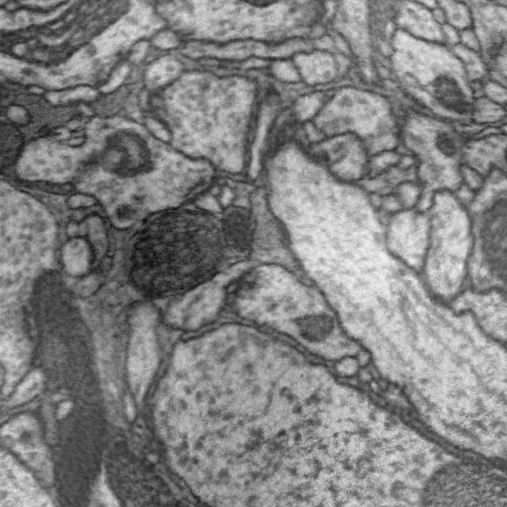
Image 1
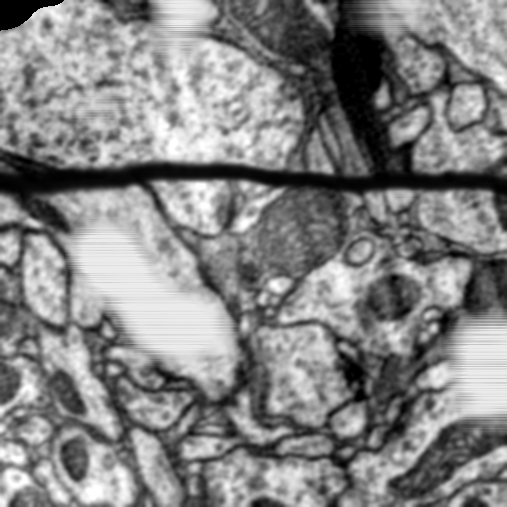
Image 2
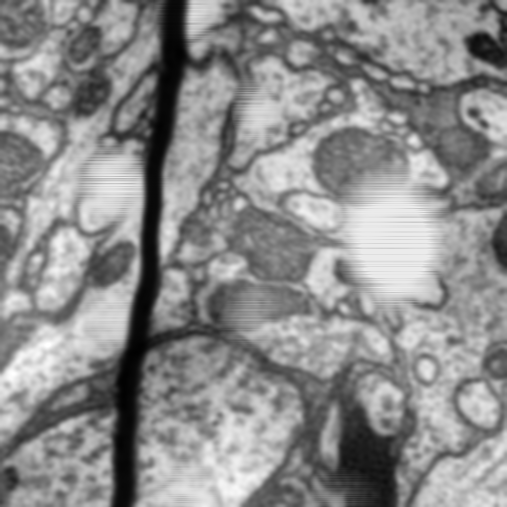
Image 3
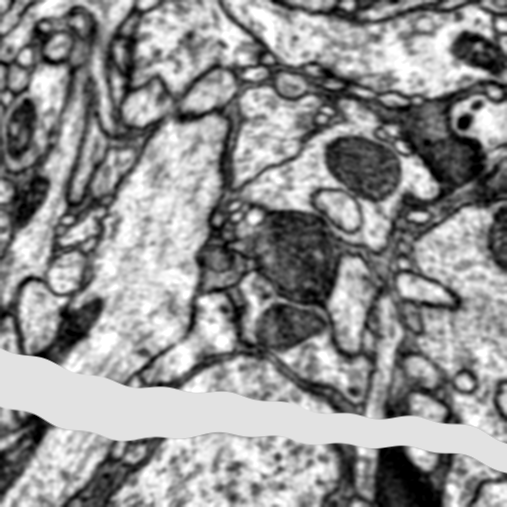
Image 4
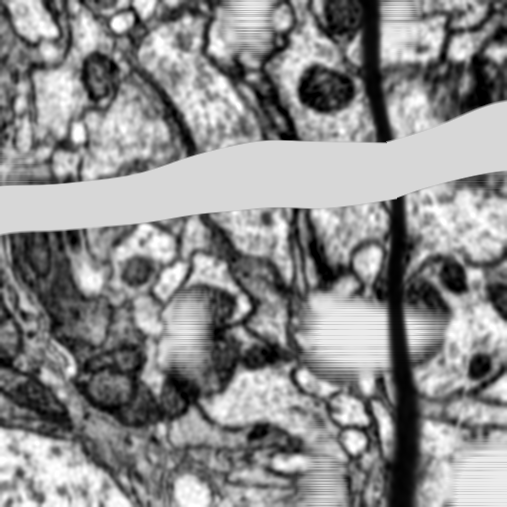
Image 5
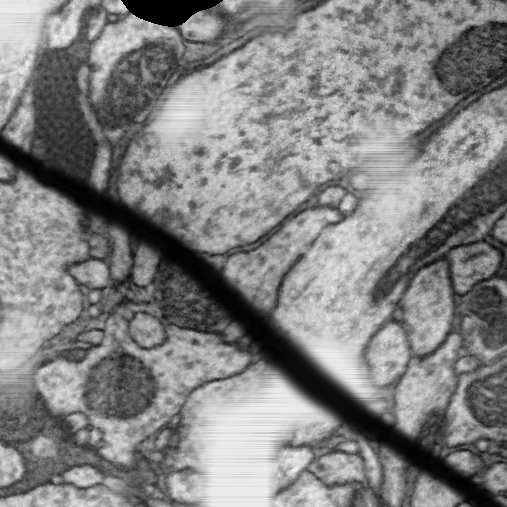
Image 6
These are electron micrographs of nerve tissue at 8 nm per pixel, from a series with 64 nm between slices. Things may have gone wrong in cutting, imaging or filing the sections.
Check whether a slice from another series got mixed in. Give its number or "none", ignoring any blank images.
5

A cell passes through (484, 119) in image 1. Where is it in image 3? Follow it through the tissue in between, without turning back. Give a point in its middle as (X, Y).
(59, 99)

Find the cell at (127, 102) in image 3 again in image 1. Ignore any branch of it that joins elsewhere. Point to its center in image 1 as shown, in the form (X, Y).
(351, 22)

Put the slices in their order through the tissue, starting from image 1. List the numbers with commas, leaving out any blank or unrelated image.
1, 2, 6, 4, 3

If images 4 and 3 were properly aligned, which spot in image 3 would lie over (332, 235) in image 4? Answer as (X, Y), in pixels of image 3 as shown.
(312, 235)

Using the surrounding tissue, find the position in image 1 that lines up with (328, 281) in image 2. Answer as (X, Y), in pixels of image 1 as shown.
(164, 192)

